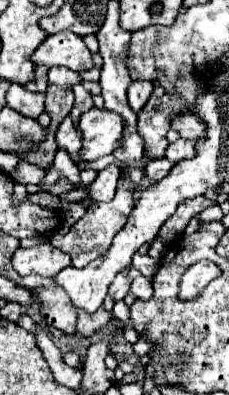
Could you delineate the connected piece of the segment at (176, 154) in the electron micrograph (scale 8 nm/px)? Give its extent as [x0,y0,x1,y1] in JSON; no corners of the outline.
[166,140,196,162]

